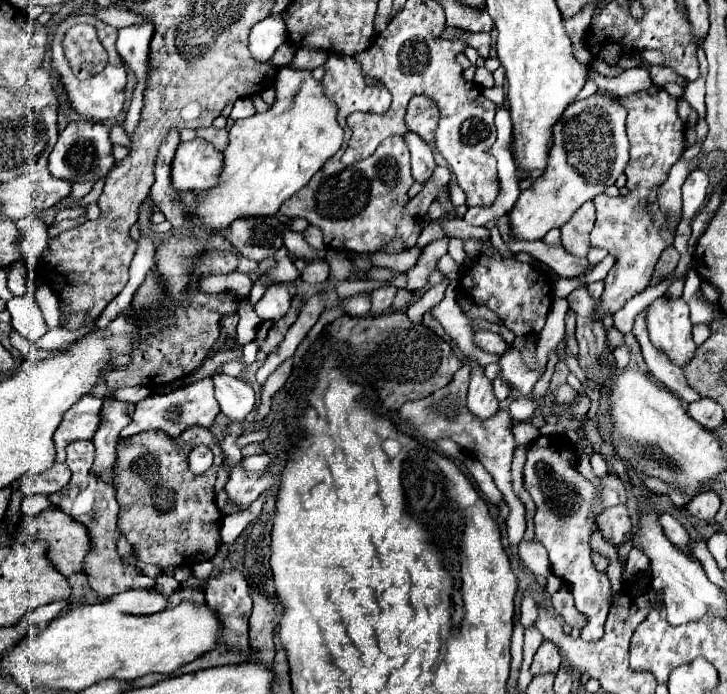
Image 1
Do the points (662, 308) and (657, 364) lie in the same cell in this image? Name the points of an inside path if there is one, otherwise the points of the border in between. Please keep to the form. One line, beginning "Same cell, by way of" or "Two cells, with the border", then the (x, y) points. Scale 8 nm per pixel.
Two cells, with the border (646, 311), (645, 323), (647, 323), (647, 331), (652, 344), (658, 350), (661, 350), (672, 364), (683, 369)

